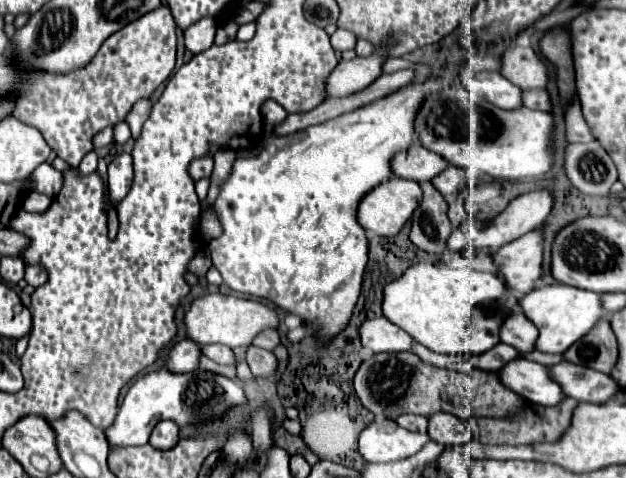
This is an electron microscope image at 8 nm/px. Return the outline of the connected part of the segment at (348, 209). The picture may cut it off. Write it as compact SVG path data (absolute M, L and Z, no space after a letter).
M445 66L441 74L425 82L411 82L389 96L323 124L287 136L269 134L257 156L237 158L231 178L223 184L215 200L223 236L209 244L213 266L221 272L225 284L241 294L265 298L309 324L319 320L319 334L325 338L339 334L347 326L359 298L369 252L365 228L357 220L357 206L373 188L395 176L391 160L417 142L417 118L425 100L431 94L459 84L457 68Z

